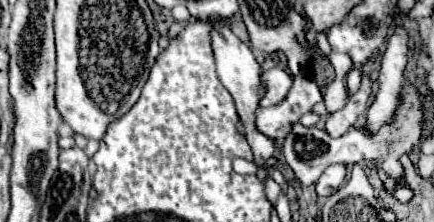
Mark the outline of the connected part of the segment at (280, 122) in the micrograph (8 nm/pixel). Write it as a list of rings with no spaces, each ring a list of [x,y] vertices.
[[[311,75],[293,77],[293,85],[279,105],[257,111],[257,129],[283,143],[293,125],[319,101],[323,101],[323,95]]]

